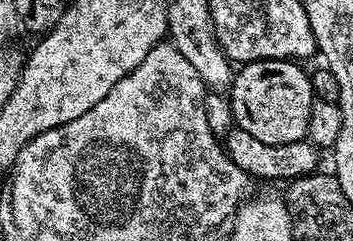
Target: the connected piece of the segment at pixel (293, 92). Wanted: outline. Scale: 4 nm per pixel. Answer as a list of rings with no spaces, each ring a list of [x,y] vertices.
[[[259,59],[253,63],[245,63],[232,76],[232,115],[236,118],[235,126],[239,130],[250,133],[250,137],[258,137],[258,141],[266,141],[266,145],[286,145],[295,139],[303,139],[308,134],[310,125],[310,109],[314,98],[312,76],[303,71],[299,62],[291,59]]]

